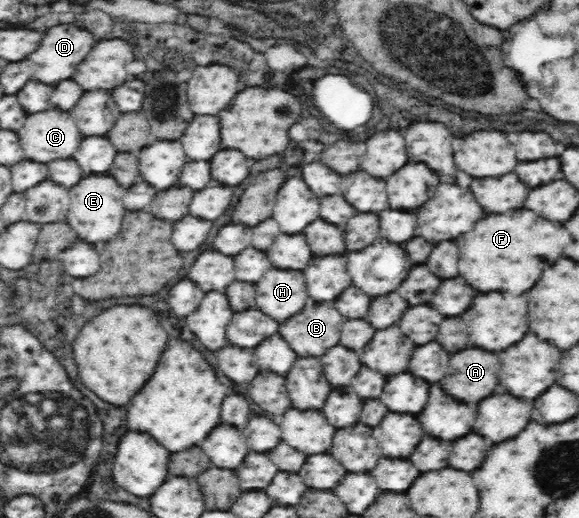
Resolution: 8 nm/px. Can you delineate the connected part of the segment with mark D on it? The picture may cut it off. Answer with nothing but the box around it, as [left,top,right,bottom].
[28,24,94,84]

